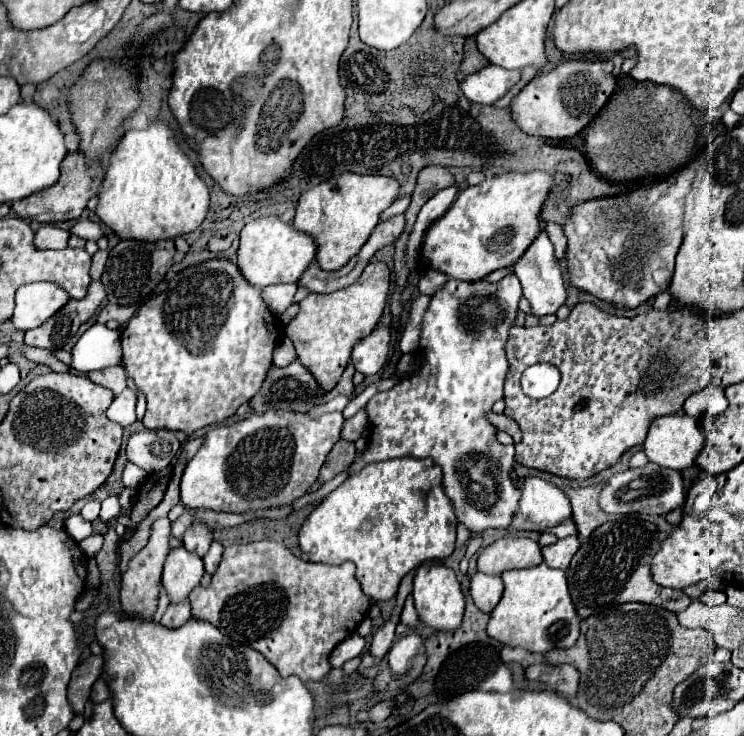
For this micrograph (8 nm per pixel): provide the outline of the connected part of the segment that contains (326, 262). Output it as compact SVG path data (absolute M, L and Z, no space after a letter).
M344 172L300 194L292 226L294 230L300 230L314 238L318 246L316 264L322 270L338 270L364 246L364 242L380 222L382 210L386 210L398 198L398 190L400 186L394 178Z

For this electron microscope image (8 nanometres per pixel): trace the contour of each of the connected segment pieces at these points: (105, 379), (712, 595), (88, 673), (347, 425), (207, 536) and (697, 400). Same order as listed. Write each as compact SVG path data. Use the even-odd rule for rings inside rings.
M112 366L112 368L88 372L88 378L90 378L94 384L100 384L100 386L110 388L110 390L114 392L114 396L118 396L118 394L126 388L126 378L124 378L122 366Z
M710 590L702 596L702 602L708 604L708 606L720 606L726 602L726 594L724 592L718 592L718 590Z
M90 656L90 658L82 660L78 664L78 668L74 670L74 676L68 684L68 700L70 700L70 706L76 716L82 714L84 704L90 698L90 688L100 676L102 664L104 664L102 656Z
M362 408L358 414L354 414L352 418L348 418L344 422L340 438L346 440L346 442L356 442L362 436L362 430L364 430L366 424L368 424L368 416L366 416L366 410Z
M196 524L196 526L192 526L192 528L186 530L186 534L184 534L182 540L184 540L184 546L188 550L204 556L208 552L208 548L210 548L210 542L214 540L212 528L208 528L206 524Z
M716 384L706 386L702 392L692 394L686 404L684 412L696 420L702 420L704 416L716 416L722 414L728 408L728 400L724 396L724 390L718 388Z

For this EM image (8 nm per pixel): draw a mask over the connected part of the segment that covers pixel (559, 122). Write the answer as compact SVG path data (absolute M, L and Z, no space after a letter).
M564 60L554 70L542 72L528 82L510 102L518 128L526 134L550 140L572 138L582 132L602 110L616 88L610 60Z

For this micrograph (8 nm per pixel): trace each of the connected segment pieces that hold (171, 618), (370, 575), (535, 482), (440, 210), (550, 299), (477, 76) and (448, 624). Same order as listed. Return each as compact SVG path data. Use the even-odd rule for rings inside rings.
M182 600L182 604L170 604L162 616L162 624L168 628L178 628L186 624L192 618L190 614L190 602Z
M394 458L372 462L358 474L348 476L334 492L330 492L304 520L298 532L298 546L310 562L340 566L350 560L356 564L356 578L362 592L374 600L390 600L396 596L400 580L426 560L444 560L454 552L456 516L450 498L442 488L442 470L430 458Z
M528 476L522 490L520 510L510 528L542 532L570 516L570 502L566 494L536 476Z
M452 184L448 188L442 188L434 198L430 198L418 218L416 218L416 224L410 232L410 240L408 240L408 266L412 270L416 270L416 262L418 262L418 252L420 252L420 246L422 246L422 238L426 234L426 230L432 226L432 222L436 222L440 216L446 214L446 210L450 208L450 204L454 202L456 194L458 194L458 184Z
M544 224L540 228L540 234L536 236L536 240L530 244L528 252L524 252L518 258L518 262L514 264L514 272L520 278L520 284L522 284L522 290L524 290L524 298L530 302L530 312L534 316L542 318L542 316L554 314L564 304L564 300L566 300L566 284L564 284L564 278L562 278L560 264L554 258L554 248L552 248L552 242L546 236Z
M486 66L480 72L466 76L460 82L464 96L478 104L494 104L520 80L520 70L504 70L500 66Z
M422 564L416 568L414 576L414 604L418 610L418 616L424 624L436 628L436 630L454 630L462 624L464 616L464 594L460 590L460 582L452 568L444 564Z

